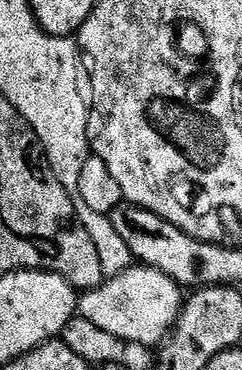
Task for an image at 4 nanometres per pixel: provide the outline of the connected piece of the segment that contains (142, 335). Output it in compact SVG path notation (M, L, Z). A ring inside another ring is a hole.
M133 265L125 273L110 276L92 291L82 292L77 311L89 321L93 321L93 325L105 329L105 333L113 333L113 337L125 337L125 341L137 341L141 345L154 348L162 344L171 334L171 329L178 321L184 304L184 292L174 279L152 267Z

